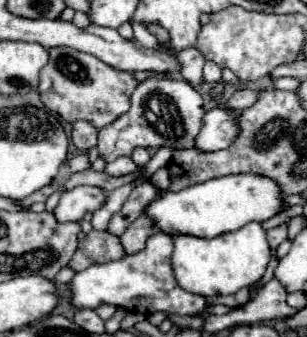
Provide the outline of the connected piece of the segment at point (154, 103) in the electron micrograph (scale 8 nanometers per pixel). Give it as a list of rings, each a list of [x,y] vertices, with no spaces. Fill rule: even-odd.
[[[148,77],[134,89],[130,109],[114,123],[98,131],[98,151],[106,161],[114,161],[122,155],[132,155],[136,147],[194,147],[194,137],[200,131],[202,115],[202,97],[188,81],[172,77]]]

